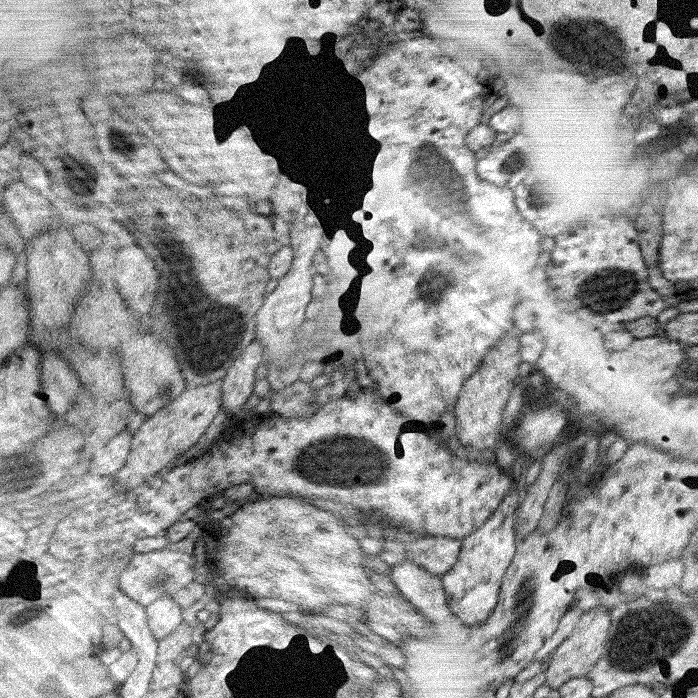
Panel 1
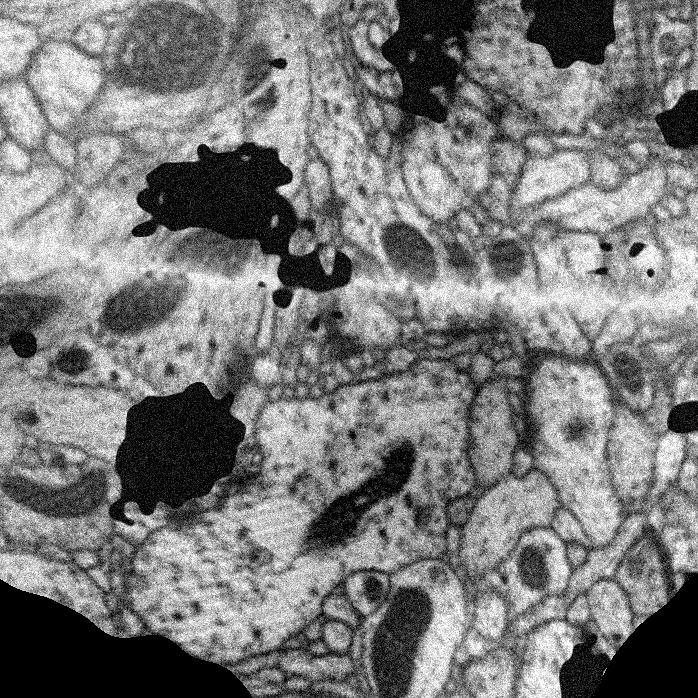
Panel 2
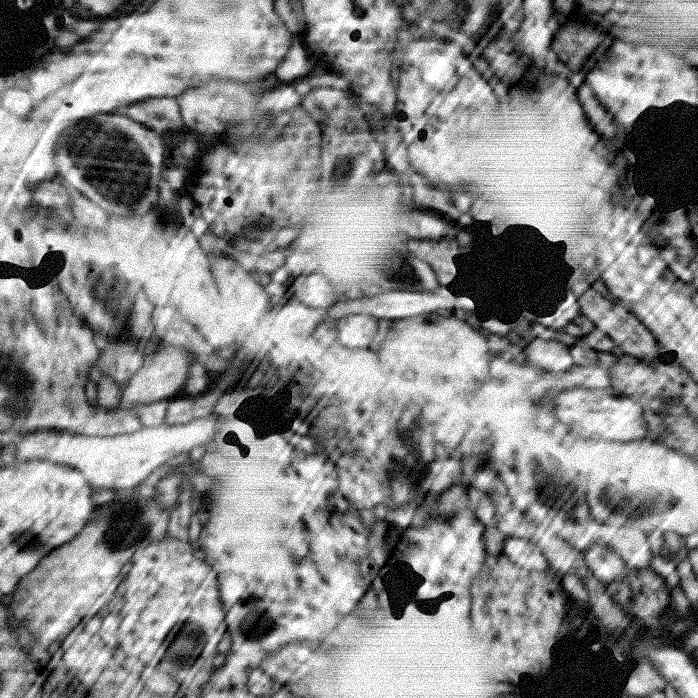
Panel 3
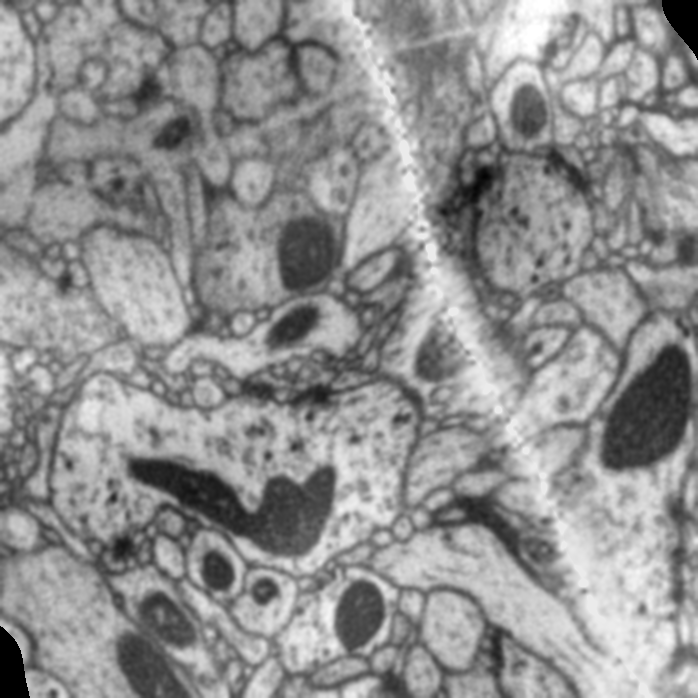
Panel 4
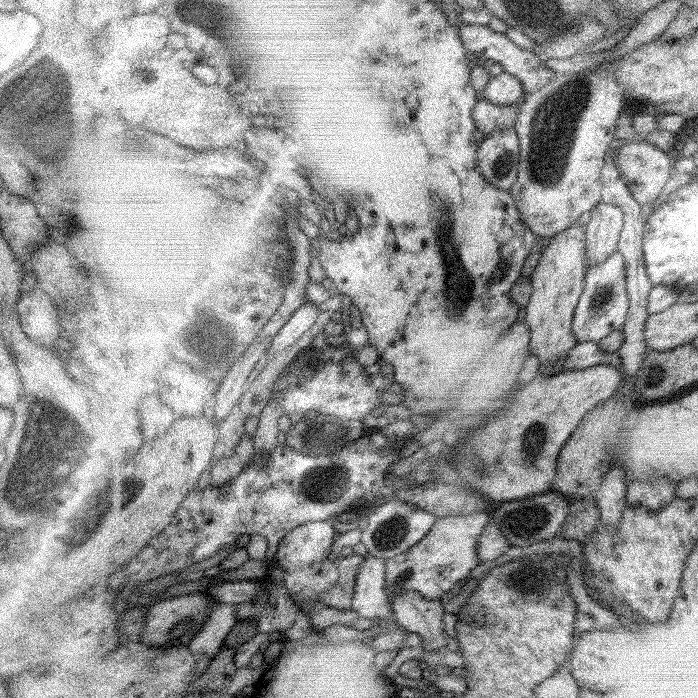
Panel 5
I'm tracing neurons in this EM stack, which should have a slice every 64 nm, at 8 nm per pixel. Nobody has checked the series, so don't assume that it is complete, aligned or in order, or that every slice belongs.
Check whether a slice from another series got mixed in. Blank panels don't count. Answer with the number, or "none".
3

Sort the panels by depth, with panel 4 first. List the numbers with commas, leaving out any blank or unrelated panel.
4, 1, 2, 5

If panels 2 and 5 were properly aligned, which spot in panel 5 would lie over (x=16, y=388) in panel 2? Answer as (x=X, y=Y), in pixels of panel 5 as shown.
(x=115, y=92)

